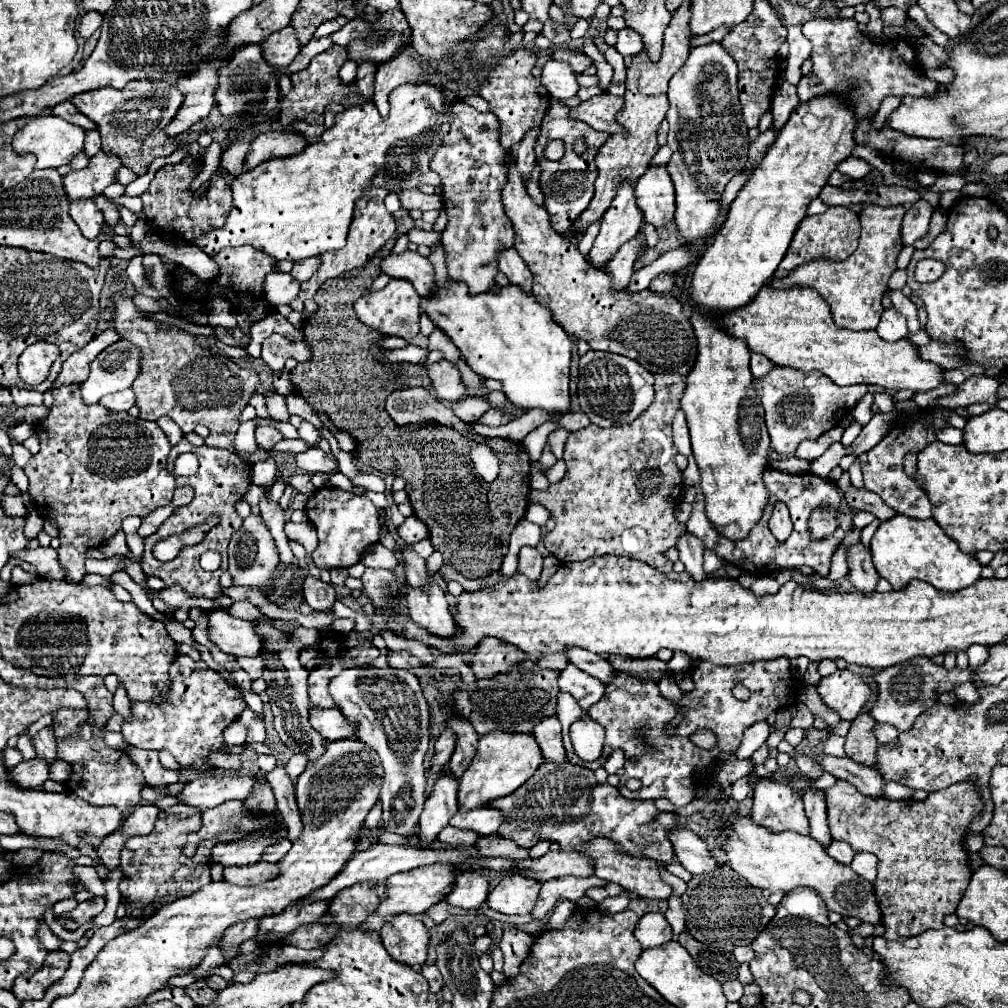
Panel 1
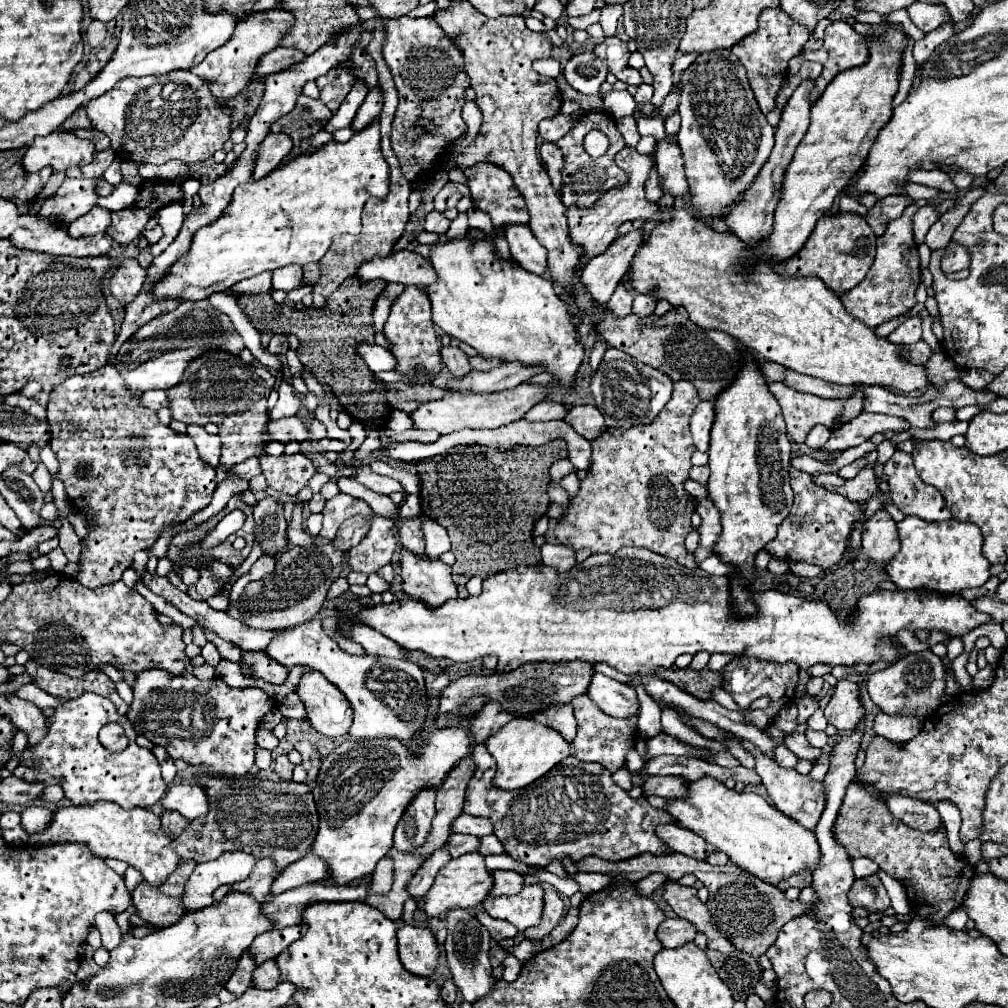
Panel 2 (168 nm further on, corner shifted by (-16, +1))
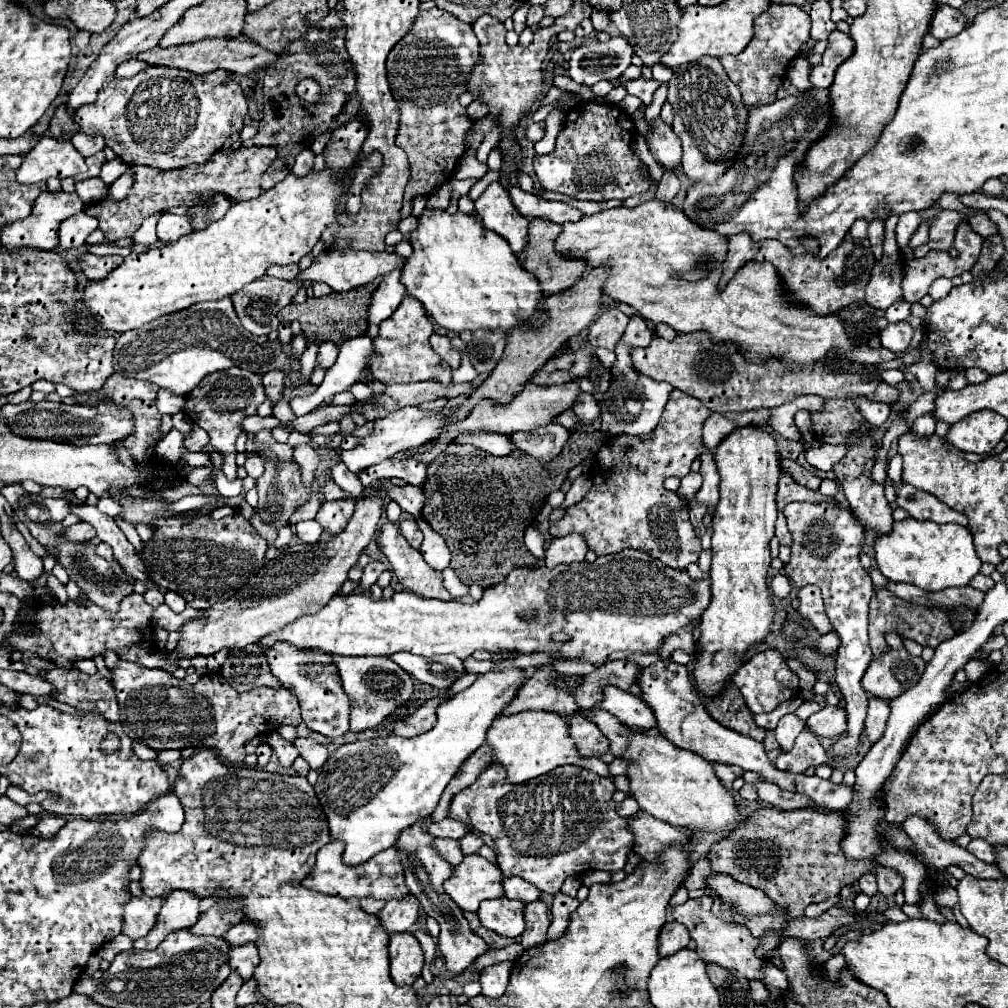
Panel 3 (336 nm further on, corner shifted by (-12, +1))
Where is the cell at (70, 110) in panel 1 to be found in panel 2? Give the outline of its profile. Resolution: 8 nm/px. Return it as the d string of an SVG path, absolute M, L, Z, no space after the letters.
M80 106L70 118L64 120L64 124L60 128L64 128L64 130L76 130L76 128L90 128L90 126L92 126L92 122L88 120L86 110Z

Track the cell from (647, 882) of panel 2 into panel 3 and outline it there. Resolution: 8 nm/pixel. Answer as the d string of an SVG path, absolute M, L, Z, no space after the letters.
M636 812L628 820L628 828L634 832L632 850L652 864L658 860L668 844L686 844L690 836L686 830L674 828L668 822L652 818L644 812Z

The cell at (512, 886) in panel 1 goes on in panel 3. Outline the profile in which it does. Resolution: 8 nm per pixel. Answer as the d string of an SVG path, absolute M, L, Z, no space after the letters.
M508 898L498 900L484 900L478 910L478 918L484 928L508 936L518 938L524 932L524 904Z

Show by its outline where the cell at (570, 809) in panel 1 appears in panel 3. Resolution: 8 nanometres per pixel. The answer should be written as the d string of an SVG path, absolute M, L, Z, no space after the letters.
M492 764L480 778L468 788L456 794L450 802L448 818L456 818L468 826L470 832L478 832L486 846L494 848L504 878L520 876L546 894L556 894L568 876L578 876L586 870L622 870L632 850L634 834L628 830L628 820L614 810L612 794L614 782L608 776L598 776L580 766L560 766L540 778L524 784L506 782L506 770L502 764Z

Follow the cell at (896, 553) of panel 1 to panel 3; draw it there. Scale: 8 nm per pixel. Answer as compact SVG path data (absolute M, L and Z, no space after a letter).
M916 518L894 522L888 534L878 534L874 540L874 558L878 570L888 580L908 582L928 592L938 592L948 586L966 586L982 566L968 528L958 524L922 522Z

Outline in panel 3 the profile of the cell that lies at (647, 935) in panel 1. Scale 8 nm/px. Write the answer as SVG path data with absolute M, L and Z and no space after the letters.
M666 922L662 926L662 932L660 932L660 956L672 956L676 954L678 950L686 948L690 942L690 936L688 936L688 930L678 924L678 922Z

